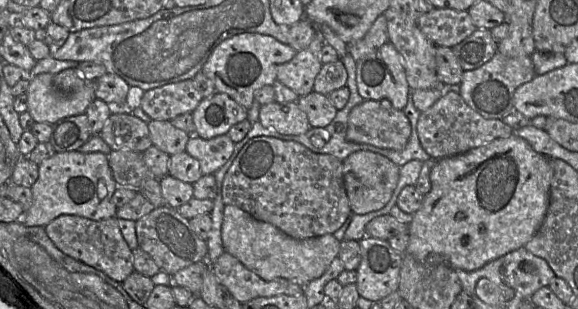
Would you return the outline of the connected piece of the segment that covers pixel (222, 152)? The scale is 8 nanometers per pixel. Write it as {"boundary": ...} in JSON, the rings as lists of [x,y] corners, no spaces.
{"boundary":[[[227,134],[212,139],[191,135],[186,152],[197,159],[204,175],[214,175],[231,157],[235,143]]]}

